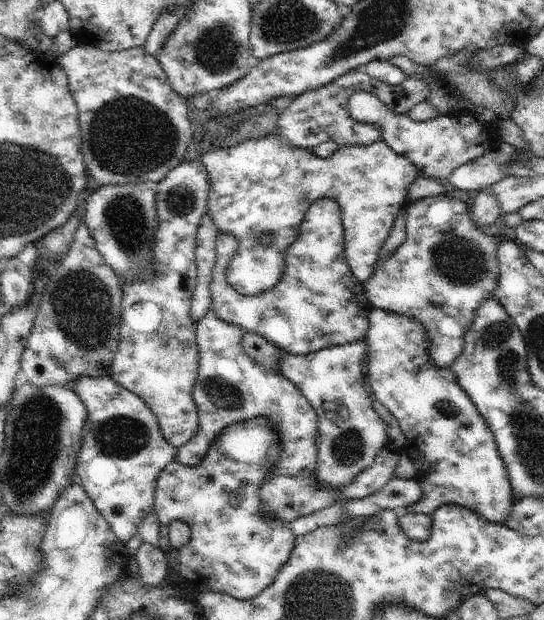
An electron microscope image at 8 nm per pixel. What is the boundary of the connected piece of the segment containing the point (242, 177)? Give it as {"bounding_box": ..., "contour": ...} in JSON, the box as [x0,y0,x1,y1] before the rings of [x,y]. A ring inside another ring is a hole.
{"bounding_box":[200,135,419,295],"contour":[[[277,135],[247,139],[236,145],[225,146],[212,153],[205,153],[200,161],[210,178],[208,210],[220,233],[234,234],[240,247],[228,264],[228,283],[244,295],[256,295],[275,286],[283,274],[284,252],[299,236],[300,228],[309,207],[317,200],[327,197],[337,201],[342,212],[345,254],[351,272],[364,283],[373,276],[381,247],[391,234],[395,219],[406,200],[406,194],[419,170],[403,155],[398,155],[383,139],[371,146],[343,147],[329,158],[321,158],[314,151],[297,148]],[[270,233],[270,243],[260,243],[260,237]]]}

